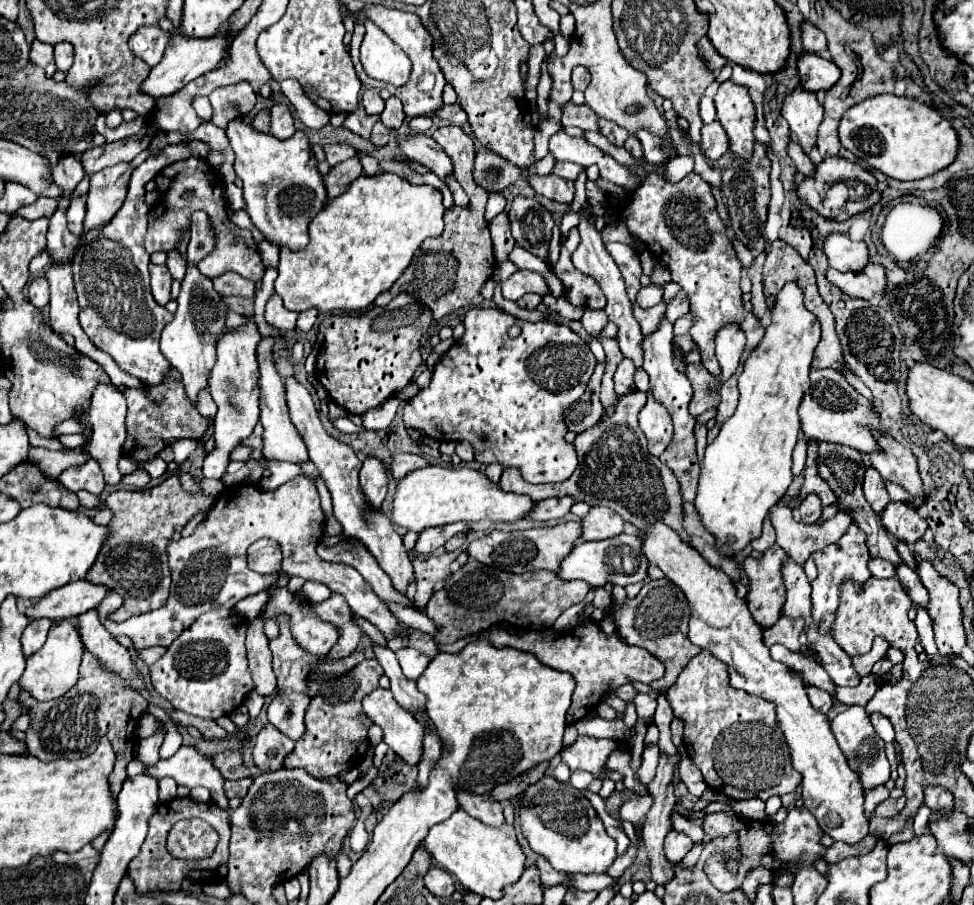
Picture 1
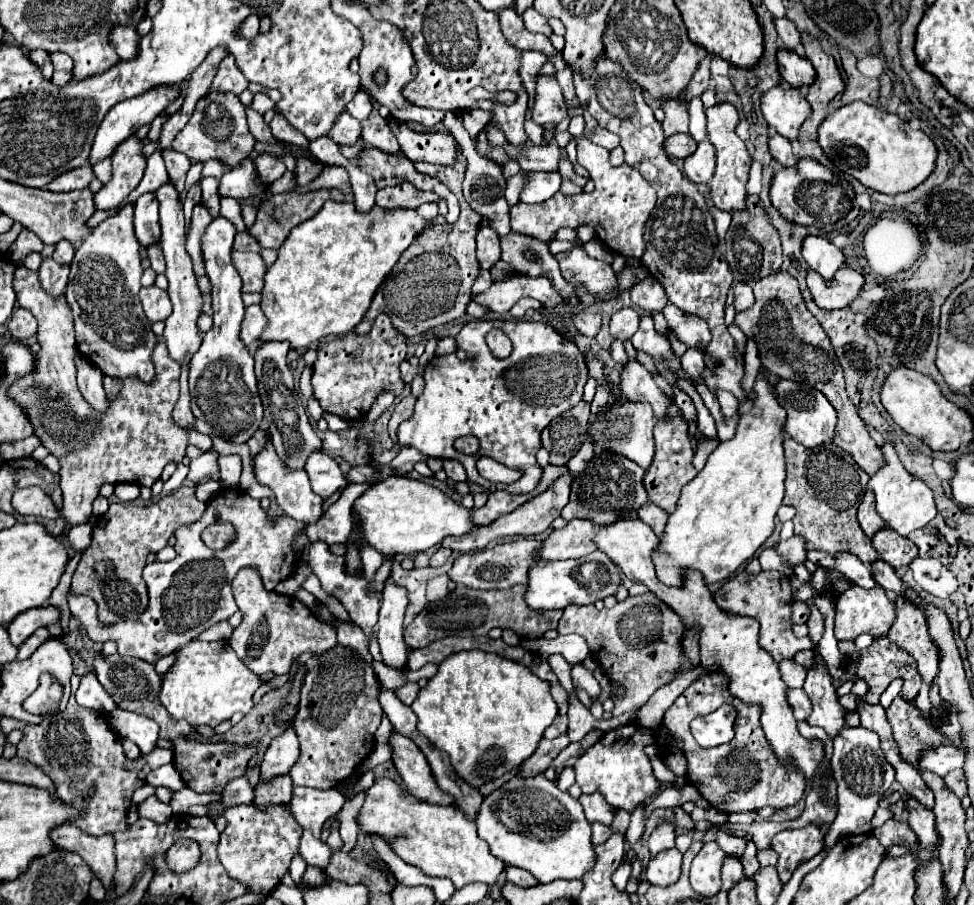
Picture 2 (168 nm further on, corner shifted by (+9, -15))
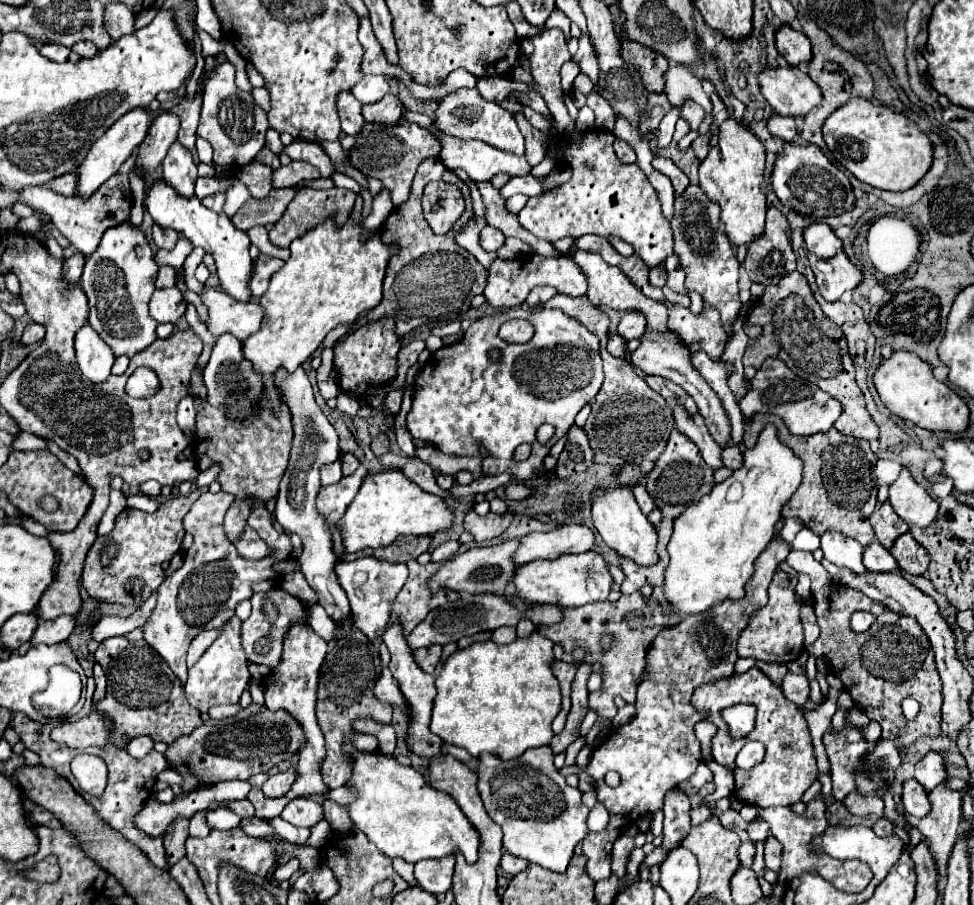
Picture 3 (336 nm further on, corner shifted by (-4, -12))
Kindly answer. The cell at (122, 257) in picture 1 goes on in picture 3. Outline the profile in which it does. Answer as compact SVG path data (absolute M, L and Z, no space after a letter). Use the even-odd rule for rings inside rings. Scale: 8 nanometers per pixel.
M131 221L107 229L99 249L85 261L81 287L89 299L89 323L111 347L115 357L127 355L131 359L157 339L157 321L149 315L147 307L149 297L155 291L157 269L159 265L153 259L145 233Z

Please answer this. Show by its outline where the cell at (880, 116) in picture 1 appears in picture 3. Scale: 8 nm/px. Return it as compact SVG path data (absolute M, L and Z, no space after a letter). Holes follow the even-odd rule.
M851 97L851 101L827 117L823 137L833 157L847 171L877 189L907 191L925 177L933 163L933 143L923 131L919 131L915 121L861 97Z

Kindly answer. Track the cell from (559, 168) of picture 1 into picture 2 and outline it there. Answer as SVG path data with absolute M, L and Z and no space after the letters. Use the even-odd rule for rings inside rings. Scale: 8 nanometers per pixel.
M524 172L524 188L520 192L520 202L534 204L552 198L560 190L558 172Z

